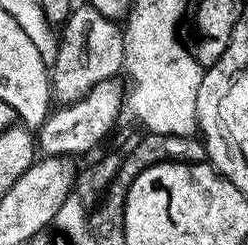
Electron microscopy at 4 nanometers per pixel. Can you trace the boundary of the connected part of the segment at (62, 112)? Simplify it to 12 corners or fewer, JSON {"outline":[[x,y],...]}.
{"outline":[[119,78],[60,105],[38,129],[45,156],[80,157],[126,107]]}

